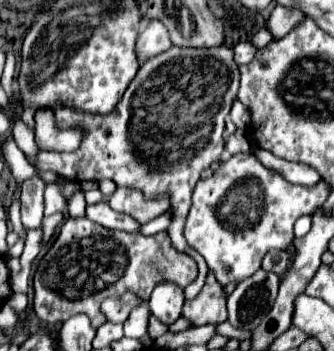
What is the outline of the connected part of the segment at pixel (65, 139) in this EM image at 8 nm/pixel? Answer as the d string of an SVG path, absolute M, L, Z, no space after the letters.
M43 108L35 114L35 140L41 150L73 152L81 146L83 132L79 128L57 130L53 122L53 112L49 108Z

